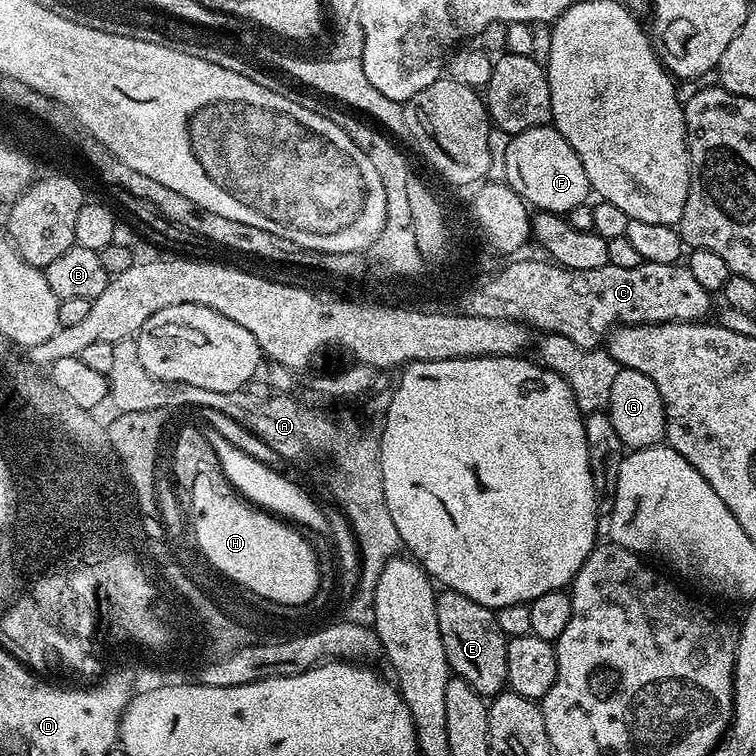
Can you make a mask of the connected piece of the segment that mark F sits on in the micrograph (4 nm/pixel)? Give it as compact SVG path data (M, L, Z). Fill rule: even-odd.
M543 124L522 130L507 142L503 179L524 199L525 204L541 212L566 214L589 199L590 185L586 170L582 170L582 162L578 154L574 154L574 146L562 138L555 126Z

